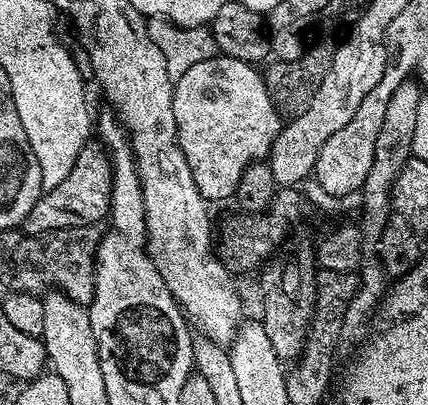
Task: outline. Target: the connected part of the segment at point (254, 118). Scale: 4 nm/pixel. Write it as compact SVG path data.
M220 54L207 58L207 62L195 62L187 74L176 77L173 85L173 109L179 146L191 166L191 178L199 186L206 202L236 197L243 170L254 160L265 160L275 138L282 130L283 117L278 112L265 85L265 77L254 65L239 62L239 58Z

